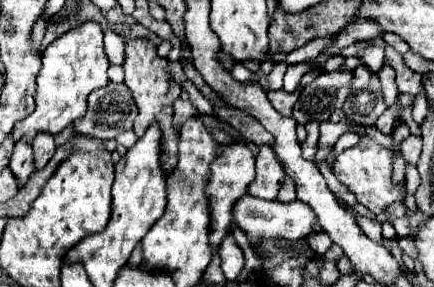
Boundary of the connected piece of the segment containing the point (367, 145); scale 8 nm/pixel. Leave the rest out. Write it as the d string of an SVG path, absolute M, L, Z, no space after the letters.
M361 138L361 142L355 148L347 148L337 156L333 164L333 174L343 186L349 188L349 192L355 194L359 204L363 204L373 212L385 210L403 194L403 188L399 184L397 186L391 184L391 174L393 174L391 156L393 156L391 150L387 150L385 146L373 142L371 138Z

